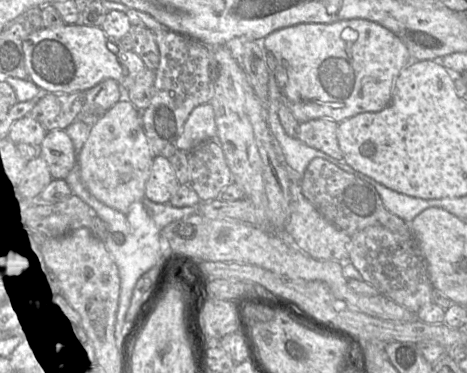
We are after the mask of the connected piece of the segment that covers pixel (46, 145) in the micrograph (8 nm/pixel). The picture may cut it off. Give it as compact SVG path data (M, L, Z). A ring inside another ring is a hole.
M65 130L48 131L40 145L52 179L65 179L75 162L74 144Z

